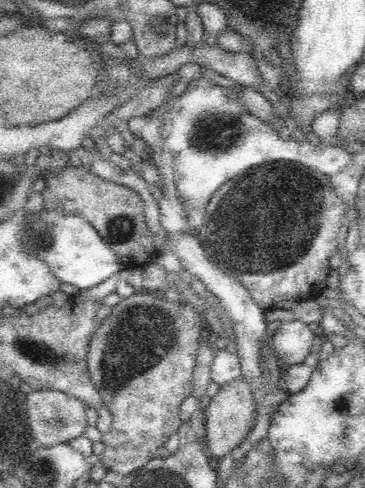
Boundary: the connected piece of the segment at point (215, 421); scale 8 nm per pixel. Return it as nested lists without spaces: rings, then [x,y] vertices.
[[[243,377],[221,386],[220,390],[208,400],[206,408],[203,409],[205,418],[204,443],[207,455],[218,460],[238,448],[255,425],[257,412],[258,406],[254,402],[252,389]]]

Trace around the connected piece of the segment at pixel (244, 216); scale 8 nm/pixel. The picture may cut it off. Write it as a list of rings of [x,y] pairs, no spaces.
[[[294,161],[264,163],[237,176],[236,180],[230,180],[230,184],[224,183],[218,192],[214,192],[204,210],[204,224],[195,232],[206,256],[220,271],[240,281],[253,301],[266,312],[272,310],[276,302],[314,299],[327,287],[330,258],[336,255],[336,240],[344,233],[342,218],[346,214],[346,206],[332,190],[330,180],[321,172],[314,172]]]

